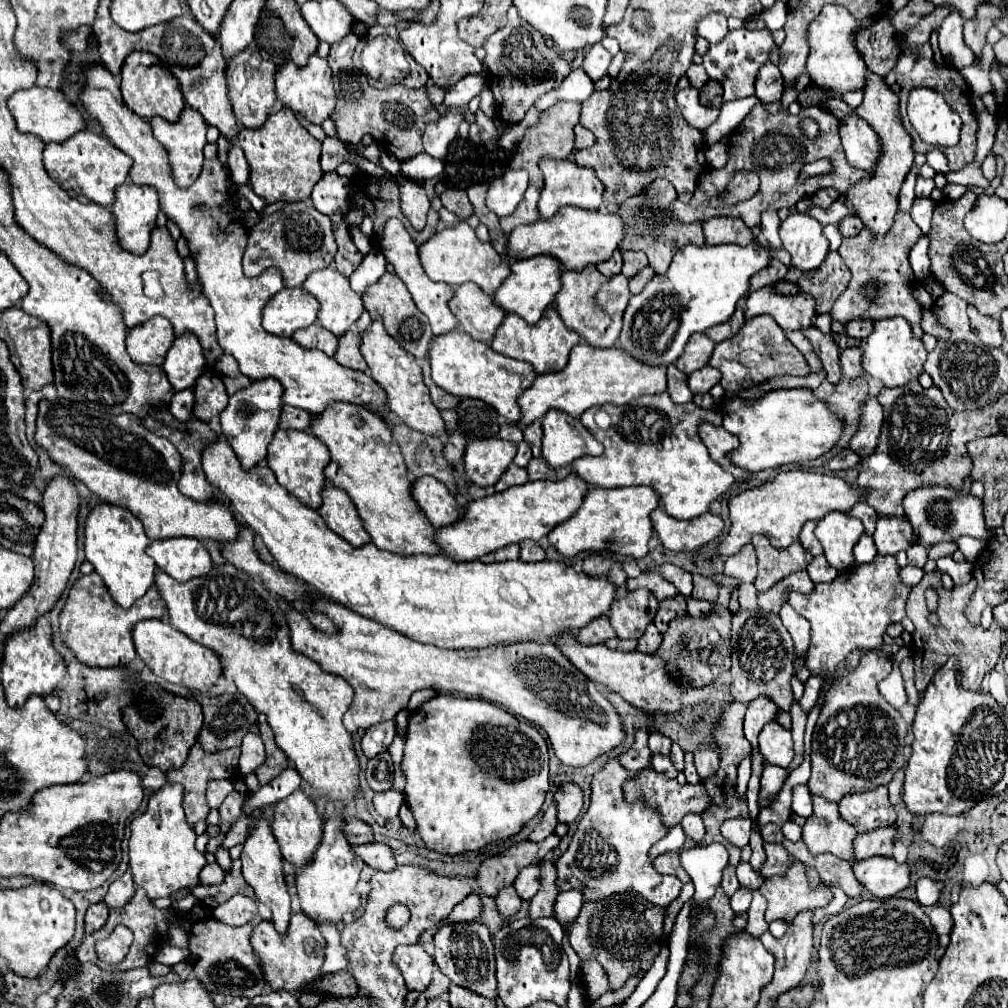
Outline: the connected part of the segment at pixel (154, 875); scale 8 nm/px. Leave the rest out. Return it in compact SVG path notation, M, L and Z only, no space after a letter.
M167 782L163 788L153 792L143 816L131 820L129 868L135 886L145 888L149 898L169 896L179 888L195 886L199 882L201 868L207 864L205 856L195 850L197 834L193 832L193 826L185 820L181 798L183 786Z

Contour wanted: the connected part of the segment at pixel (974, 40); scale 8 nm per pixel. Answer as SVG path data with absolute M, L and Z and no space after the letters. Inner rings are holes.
M979 6L977 18L971 22L965 22L965 28L963 28L965 42L975 52L975 56L979 56L983 52L985 36L989 32L989 28L993 26L995 18L999 18L999 10L995 10L995 6Z

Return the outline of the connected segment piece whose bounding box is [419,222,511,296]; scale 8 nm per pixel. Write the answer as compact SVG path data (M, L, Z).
M461 222L453 228L445 228L443 232L433 234L427 242L419 246L419 258L427 276L431 276L433 280L445 282L453 288L469 280L475 282L489 296L493 296L495 290L501 286L501 282L511 274L509 264L495 252L495 248L489 242L487 244L479 242L475 230L467 222Z

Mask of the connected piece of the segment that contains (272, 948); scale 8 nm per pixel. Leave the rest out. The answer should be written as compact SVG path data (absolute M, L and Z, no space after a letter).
M303 912L291 914L289 928L285 934L279 934L271 920L261 920L251 934L251 946L255 946L255 954L259 954L263 974L267 976L267 982L273 990L297 992L319 976L325 958L325 938L321 936L319 926L315 926L315 922Z

